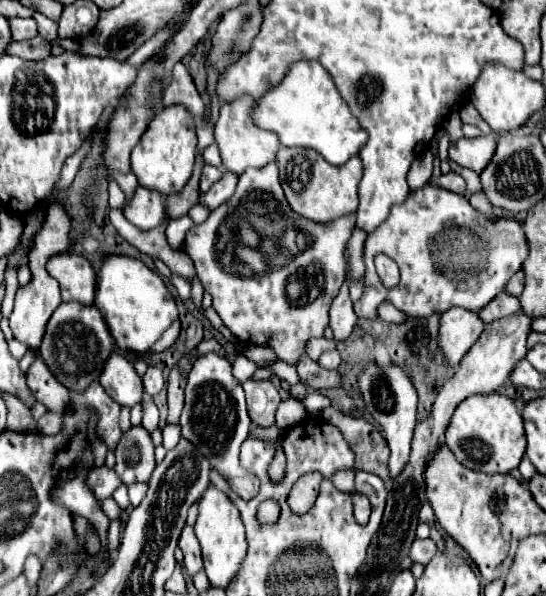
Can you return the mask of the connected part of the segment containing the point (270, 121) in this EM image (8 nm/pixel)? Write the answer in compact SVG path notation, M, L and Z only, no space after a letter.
M299 60L289 66L281 84L257 98L251 110L251 118L259 128L275 132L281 146L313 148L329 164L335 166L347 162L347 158L357 154L367 140L365 130L349 112L349 106L339 96L331 76L317 60Z

